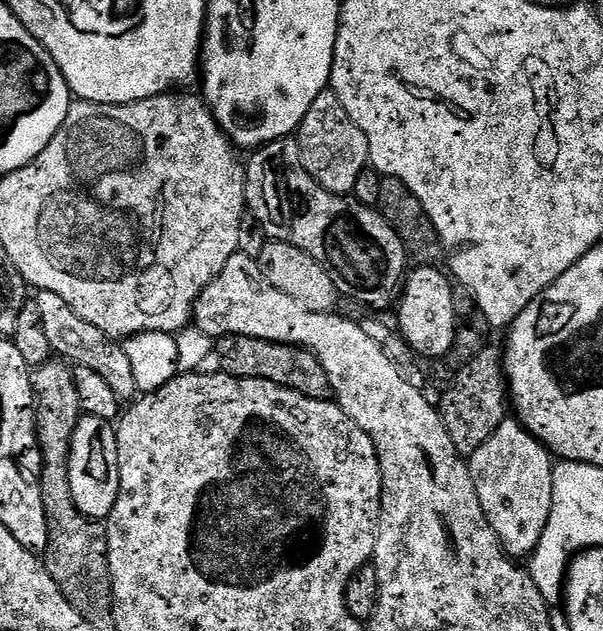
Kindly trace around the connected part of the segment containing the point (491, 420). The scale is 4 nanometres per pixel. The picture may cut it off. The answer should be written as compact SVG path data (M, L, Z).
M485 344L461 370L455 371L448 390L438 401L438 409L454 448L461 456L471 456L494 436L498 424L502 424L510 410L510 387L504 376L504 350Z

